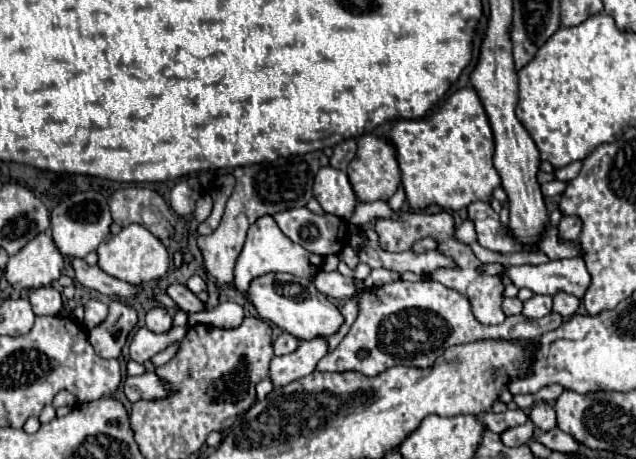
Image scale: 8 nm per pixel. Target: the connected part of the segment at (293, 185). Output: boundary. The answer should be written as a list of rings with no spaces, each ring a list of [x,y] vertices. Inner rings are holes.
[[[309,152],[303,156],[291,156],[291,158],[277,158],[273,162],[263,162],[263,164],[253,164],[253,166],[241,166],[235,168],[235,188],[233,194],[227,200],[225,214],[221,218],[219,228],[209,234],[209,236],[199,236],[197,244],[205,260],[205,268],[209,274],[217,278],[217,282],[233,282],[233,262],[237,260],[237,254],[241,254],[241,246],[245,242],[245,234],[251,226],[261,216],[273,216],[281,210],[289,210],[295,206],[307,206],[311,200],[311,188],[313,188],[313,178],[317,170],[321,168],[319,152]]]

